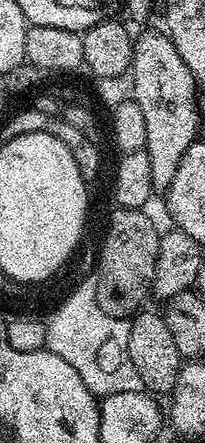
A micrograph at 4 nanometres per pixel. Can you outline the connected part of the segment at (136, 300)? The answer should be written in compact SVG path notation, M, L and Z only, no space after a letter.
M115 207L106 224L106 237L98 252L98 276L94 280L94 297L109 316L130 318L143 307L151 295L160 229L154 225L149 211L140 208Z

